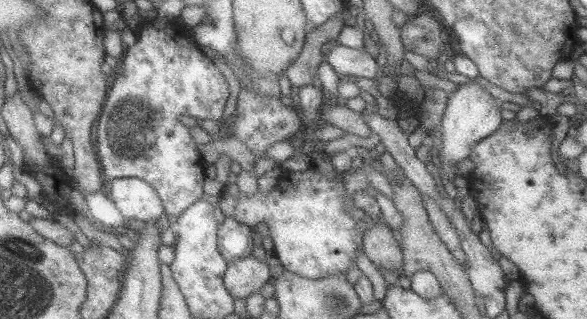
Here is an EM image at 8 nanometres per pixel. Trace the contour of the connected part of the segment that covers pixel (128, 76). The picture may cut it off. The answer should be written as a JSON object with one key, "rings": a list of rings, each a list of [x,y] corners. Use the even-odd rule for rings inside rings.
{"rings":[[[150,20],[145,21],[146,24],[137,30],[135,44],[126,48],[117,71],[112,73],[111,90],[98,118],[96,151],[106,182],[125,177],[146,180],[158,192],[164,212],[174,221],[197,200],[205,197],[204,182],[207,179],[206,163],[197,153],[189,127],[183,125],[179,118],[193,116],[222,122],[230,90],[225,75],[215,66],[210,54],[192,39],[189,27],[169,21],[158,30]]]}

